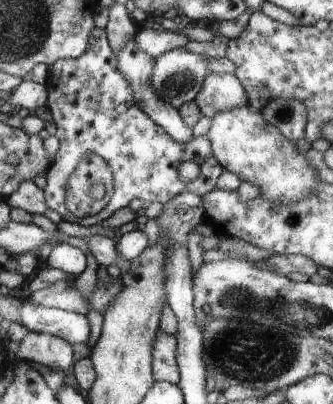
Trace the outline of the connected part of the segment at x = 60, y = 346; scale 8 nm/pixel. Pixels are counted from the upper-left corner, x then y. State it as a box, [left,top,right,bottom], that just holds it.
[16,332,75,381]

